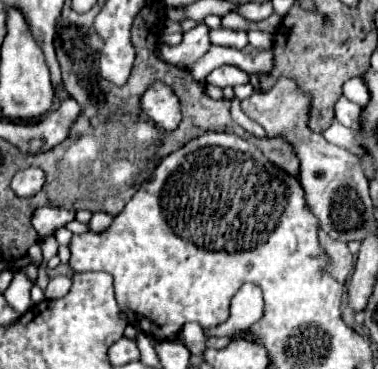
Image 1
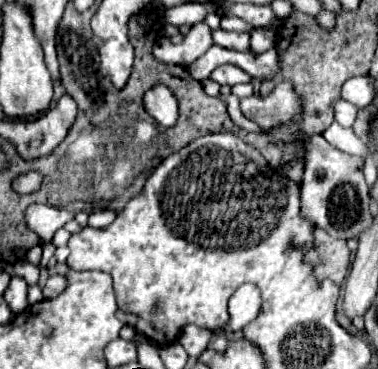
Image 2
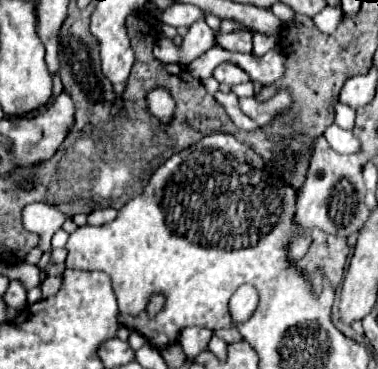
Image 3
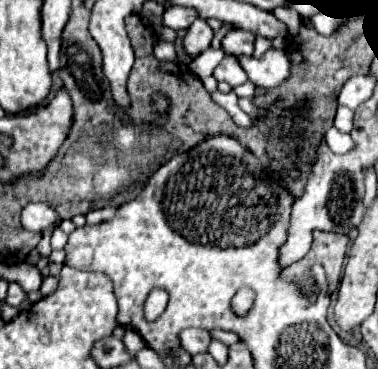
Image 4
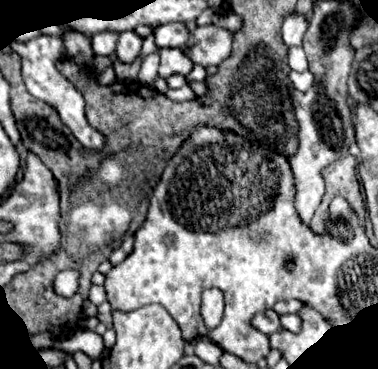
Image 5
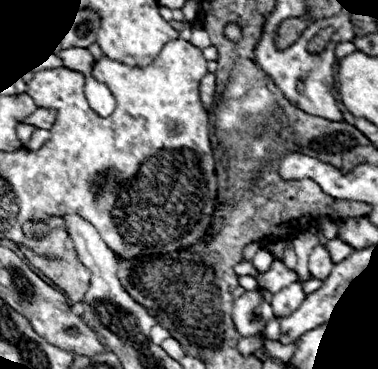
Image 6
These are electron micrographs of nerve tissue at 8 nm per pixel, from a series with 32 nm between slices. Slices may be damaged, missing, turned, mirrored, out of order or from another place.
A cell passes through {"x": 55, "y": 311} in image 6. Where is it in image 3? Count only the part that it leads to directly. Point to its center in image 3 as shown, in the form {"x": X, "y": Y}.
{"x": 359, "y": 292}

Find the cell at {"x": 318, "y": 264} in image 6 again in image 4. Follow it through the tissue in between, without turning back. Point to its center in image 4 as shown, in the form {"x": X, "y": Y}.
{"x": 198, "y": 38}

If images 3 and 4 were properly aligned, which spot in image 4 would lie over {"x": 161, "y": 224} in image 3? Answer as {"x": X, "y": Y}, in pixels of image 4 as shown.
{"x": 161, "y": 224}

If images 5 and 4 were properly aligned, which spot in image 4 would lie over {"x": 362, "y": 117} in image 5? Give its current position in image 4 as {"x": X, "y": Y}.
{"x": 374, "y": 203}

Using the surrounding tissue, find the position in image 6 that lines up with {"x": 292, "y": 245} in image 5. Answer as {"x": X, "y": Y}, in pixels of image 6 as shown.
{"x": 70, "y": 196}

